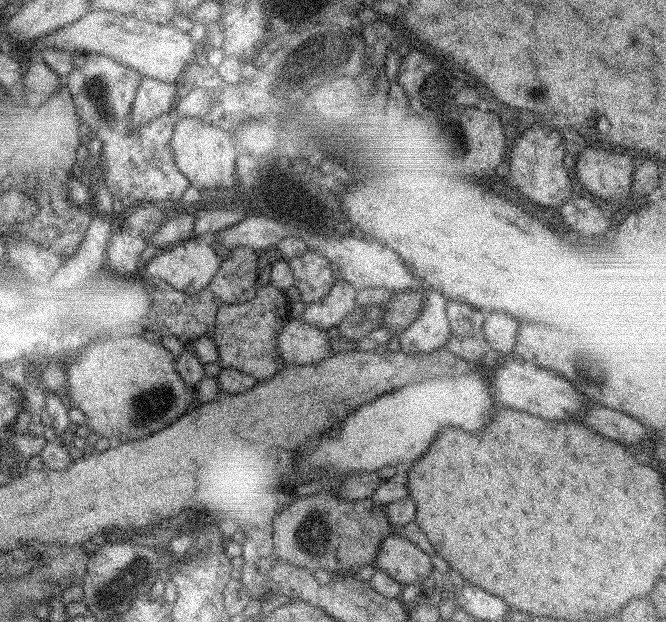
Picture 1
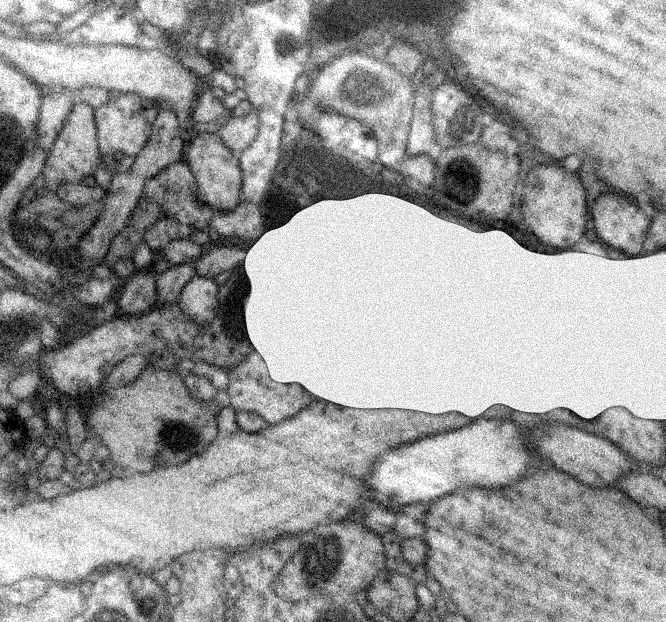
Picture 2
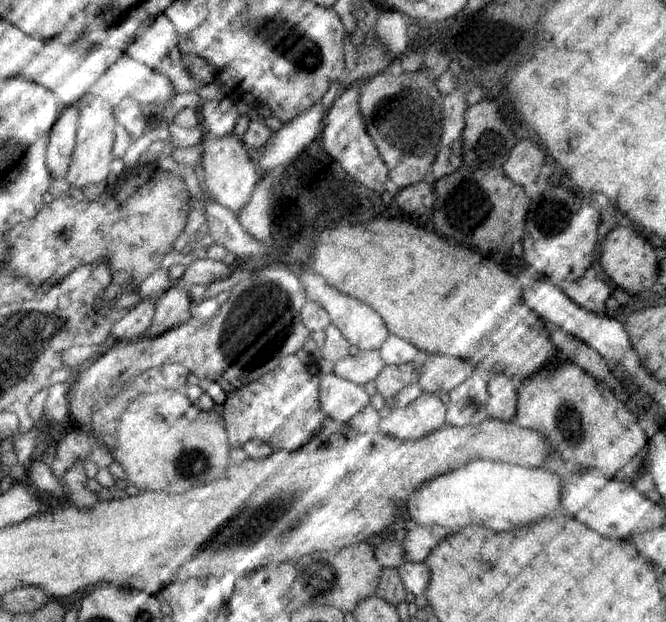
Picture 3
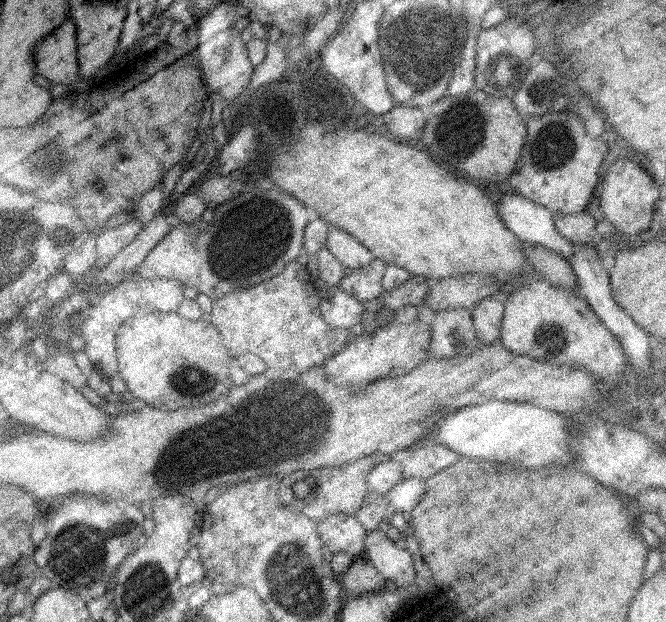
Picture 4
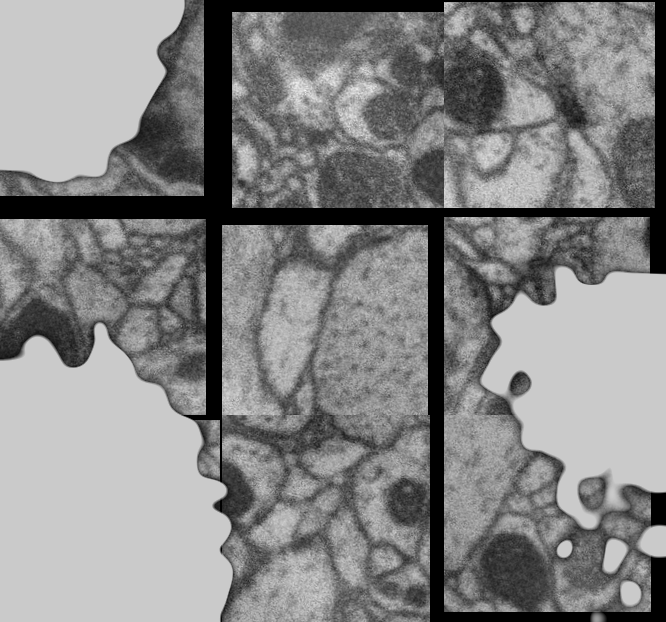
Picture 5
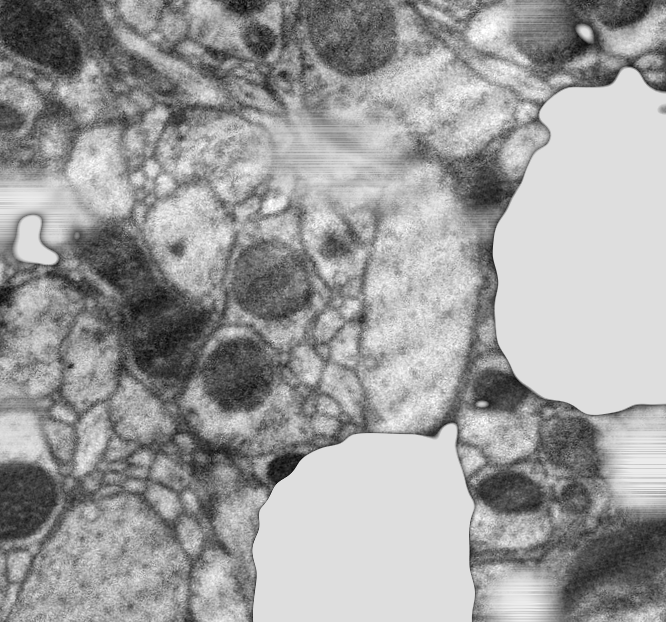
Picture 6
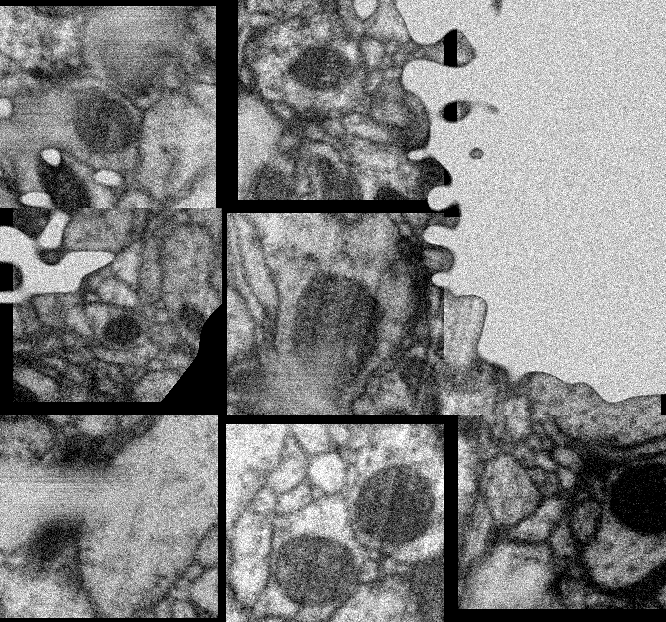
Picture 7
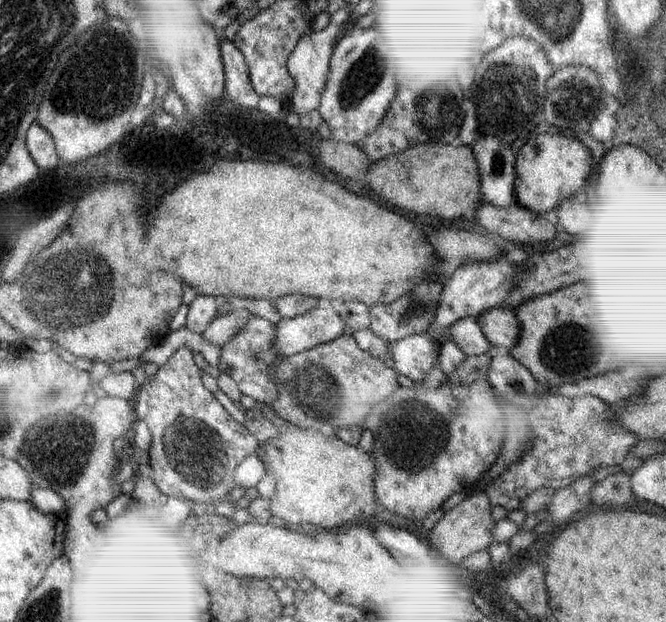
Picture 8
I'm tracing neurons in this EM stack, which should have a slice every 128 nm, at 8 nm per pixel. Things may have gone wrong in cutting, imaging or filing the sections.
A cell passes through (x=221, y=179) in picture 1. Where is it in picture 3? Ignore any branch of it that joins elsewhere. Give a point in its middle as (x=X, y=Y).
(x=229, y=175)

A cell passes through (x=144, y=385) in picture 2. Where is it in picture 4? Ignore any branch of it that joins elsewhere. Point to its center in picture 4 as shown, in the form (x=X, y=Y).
(x=168, y=361)

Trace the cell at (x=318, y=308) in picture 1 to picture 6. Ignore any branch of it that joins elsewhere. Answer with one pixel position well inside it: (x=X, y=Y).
(x=341, y=384)

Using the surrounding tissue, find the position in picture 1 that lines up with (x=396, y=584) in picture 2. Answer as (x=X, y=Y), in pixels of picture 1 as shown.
(x=393, y=541)

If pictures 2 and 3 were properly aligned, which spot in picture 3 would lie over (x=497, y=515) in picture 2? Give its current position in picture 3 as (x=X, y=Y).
(x=493, y=550)

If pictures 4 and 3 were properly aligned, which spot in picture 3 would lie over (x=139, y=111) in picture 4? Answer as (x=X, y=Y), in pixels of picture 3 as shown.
(x=136, y=202)

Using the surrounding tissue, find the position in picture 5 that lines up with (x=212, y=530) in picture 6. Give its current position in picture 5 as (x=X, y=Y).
(x=284, y=373)

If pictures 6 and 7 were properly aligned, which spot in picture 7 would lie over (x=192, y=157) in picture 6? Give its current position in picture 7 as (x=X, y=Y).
(x=328, y=77)

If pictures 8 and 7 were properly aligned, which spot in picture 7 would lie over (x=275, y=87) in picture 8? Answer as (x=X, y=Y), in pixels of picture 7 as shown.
(x=17, y=453)

